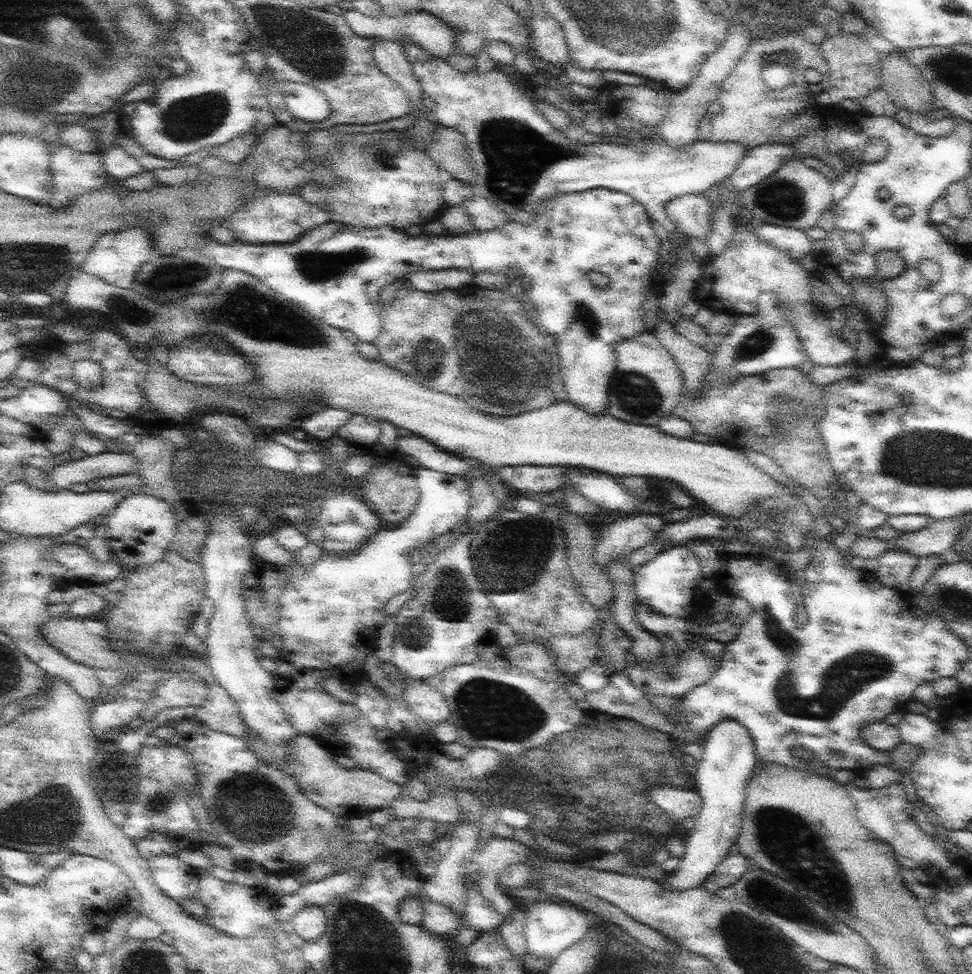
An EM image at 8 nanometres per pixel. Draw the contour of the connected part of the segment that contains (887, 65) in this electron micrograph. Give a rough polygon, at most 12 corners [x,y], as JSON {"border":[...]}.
{"border":[[902,49],[881,61],[881,87],[898,108],[940,108]]}

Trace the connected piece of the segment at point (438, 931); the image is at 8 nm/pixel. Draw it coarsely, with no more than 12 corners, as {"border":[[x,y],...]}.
{"border":[[424,899],[423,928],[453,938],[460,917],[439,902]]}

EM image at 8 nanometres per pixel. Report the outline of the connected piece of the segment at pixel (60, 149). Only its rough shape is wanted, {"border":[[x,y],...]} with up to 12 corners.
{"border":[[57,143],[51,153],[56,210],[110,182],[101,152]]}

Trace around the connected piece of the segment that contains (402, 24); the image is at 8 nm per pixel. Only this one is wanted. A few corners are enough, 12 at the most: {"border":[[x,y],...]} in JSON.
{"border":[[344,11],[358,36],[410,39],[434,57],[455,50],[456,31],[427,12],[366,16]]}

